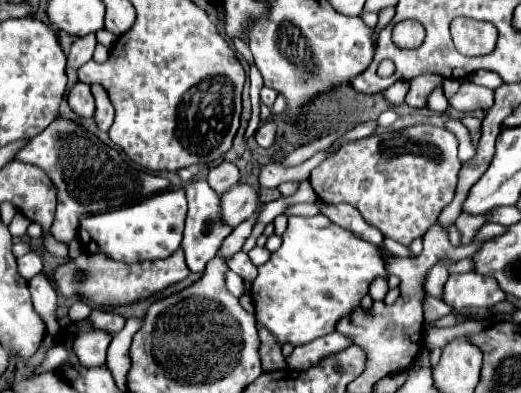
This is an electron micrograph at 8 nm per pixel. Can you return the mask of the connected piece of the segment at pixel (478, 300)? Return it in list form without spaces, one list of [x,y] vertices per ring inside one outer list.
[[[477,272],[451,274],[443,286],[443,302],[451,310],[489,308],[503,300],[505,300],[505,294],[497,286],[497,282]]]

